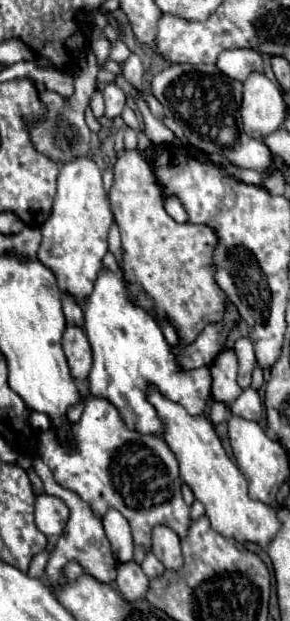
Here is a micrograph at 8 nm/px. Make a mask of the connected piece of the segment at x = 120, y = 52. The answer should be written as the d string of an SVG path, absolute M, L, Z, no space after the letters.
M122 41L112 43L112 57L110 57L112 61L116 61L118 65L122 65L128 59L128 55L130 55L130 49Z

